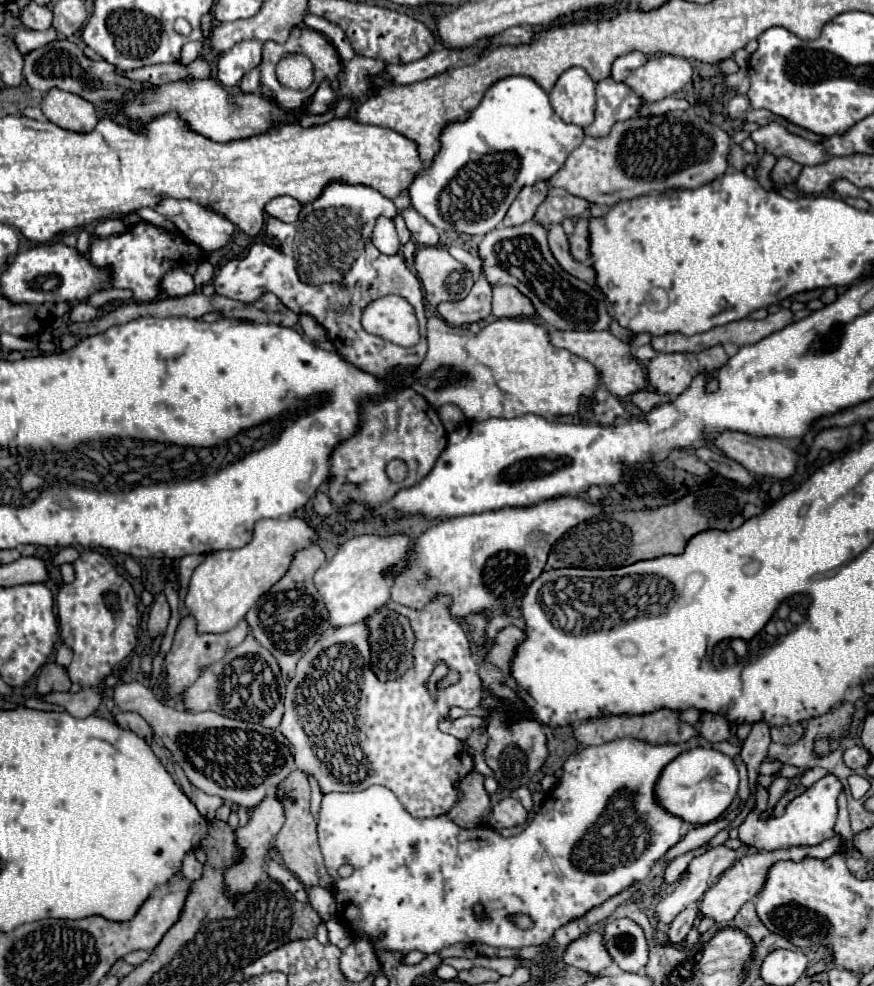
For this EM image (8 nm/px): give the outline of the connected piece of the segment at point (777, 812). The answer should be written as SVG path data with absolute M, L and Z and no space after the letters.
M800 786L794 791L788 792L787 794L783 795L779 801L775 804L772 816L780 817L784 813L785 806L792 801L795 797L801 795L806 790L805 787Z

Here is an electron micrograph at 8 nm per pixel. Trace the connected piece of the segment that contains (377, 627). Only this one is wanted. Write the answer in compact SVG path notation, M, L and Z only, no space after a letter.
M386 608L366 618L370 626L372 670L380 680L396 680L412 666L414 634L408 618Z

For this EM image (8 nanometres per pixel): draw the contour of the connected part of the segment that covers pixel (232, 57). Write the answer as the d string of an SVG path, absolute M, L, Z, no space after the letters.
M242 40L220 56L218 80L226 88L232 88L240 82L240 78L248 70L256 68L260 60L262 60L262 42L260 40Z

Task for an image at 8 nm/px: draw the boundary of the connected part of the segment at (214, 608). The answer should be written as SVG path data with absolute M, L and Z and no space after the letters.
M300 518L260 520L260 522L256 522L256 528L254 528L254 540L248 546L238 548L238 550L218 550L218 552L206 554L206 560L192 572L188 594L184 600L188 614L194 616L194 620L196 620L196 630L198 632L212 632L212 634L232 630L246 616L246 612L252 608L252 604L256 604L256 600L264 592L268 592L284 576L296 550L306 548L308 544L312 544L316 540L318 538L316 538L314 530Z

